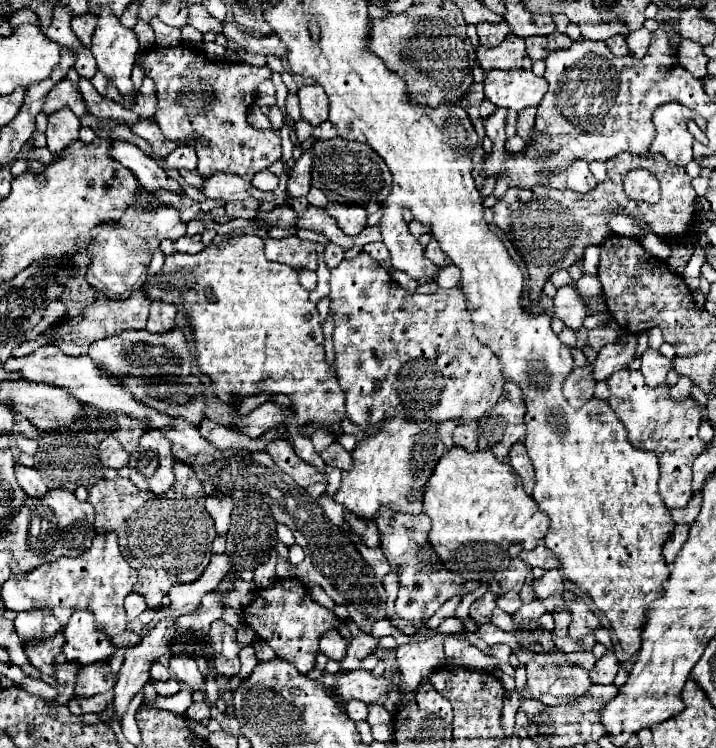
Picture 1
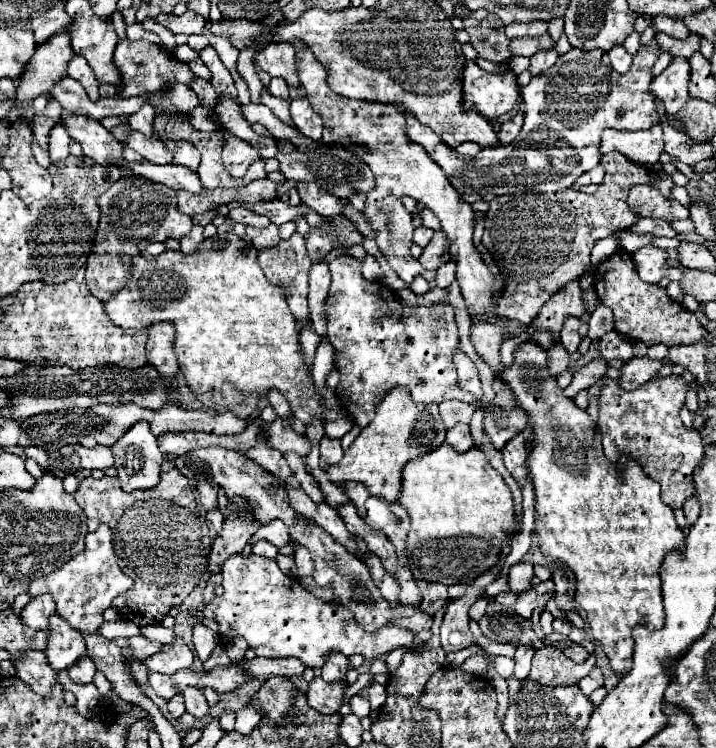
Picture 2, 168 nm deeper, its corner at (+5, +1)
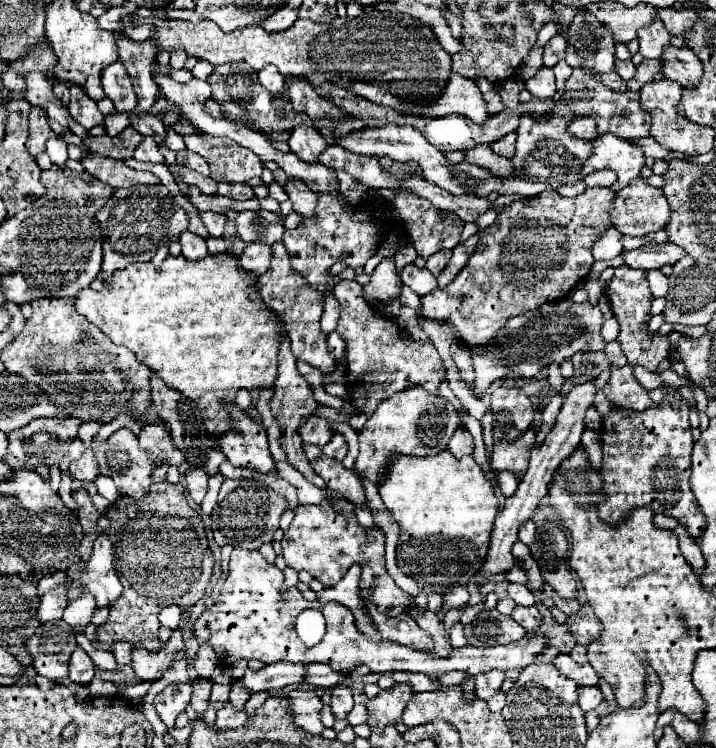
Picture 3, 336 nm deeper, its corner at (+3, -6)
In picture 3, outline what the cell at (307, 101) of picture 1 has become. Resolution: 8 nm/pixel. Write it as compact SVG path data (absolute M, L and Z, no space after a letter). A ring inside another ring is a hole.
M299 125L289 137L291 153L295 153L305 163L317 163L319 155L327 149L327 141L317 133L315 127Z

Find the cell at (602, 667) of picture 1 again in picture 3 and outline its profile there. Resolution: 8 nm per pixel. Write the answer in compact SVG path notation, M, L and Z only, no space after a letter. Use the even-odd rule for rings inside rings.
M579 687L579 707L583 713L593 711L603 701L603 693L599 687Z

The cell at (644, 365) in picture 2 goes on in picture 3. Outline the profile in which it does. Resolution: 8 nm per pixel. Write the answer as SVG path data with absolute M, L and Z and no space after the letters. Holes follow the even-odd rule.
M629 365L611 369L611 377L605 383L603 393L611 407L627 407L633 411L645 411L653 407L649 393L635 381Z

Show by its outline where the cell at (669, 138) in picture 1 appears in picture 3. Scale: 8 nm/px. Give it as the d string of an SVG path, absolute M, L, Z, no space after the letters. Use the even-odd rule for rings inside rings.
M605 133L599 135L593 143L593 153L581 167L581 177L587 177L589 173L611 169L617 173L621 187L625 187L633 177L639 177L641 167L645 165L645 157L639 147L633 147L629 141Z

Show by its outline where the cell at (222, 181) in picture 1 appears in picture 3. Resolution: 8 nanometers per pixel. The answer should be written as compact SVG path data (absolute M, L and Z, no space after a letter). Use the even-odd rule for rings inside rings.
M85 155L81 159L85 173L89 173L91 177L109 183L113 189L119 187L131 187L137 183L159 183L159 179L149 173L149 171L135 171L131 167L127 167L123 161L115 161L103 155Z

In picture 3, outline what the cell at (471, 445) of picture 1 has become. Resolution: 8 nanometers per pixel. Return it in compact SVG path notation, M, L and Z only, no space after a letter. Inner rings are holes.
M457 429L449 441L449 451L455 457L465 457L473 453L473 437L465 429Z

